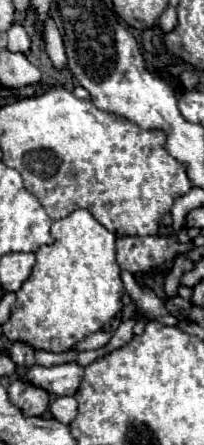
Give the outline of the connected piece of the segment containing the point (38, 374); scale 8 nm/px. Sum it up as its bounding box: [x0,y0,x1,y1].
[22,362,84,396]

